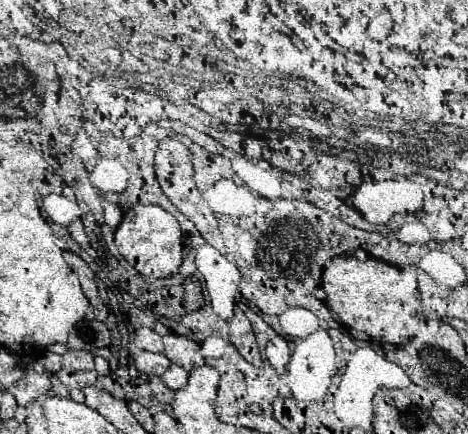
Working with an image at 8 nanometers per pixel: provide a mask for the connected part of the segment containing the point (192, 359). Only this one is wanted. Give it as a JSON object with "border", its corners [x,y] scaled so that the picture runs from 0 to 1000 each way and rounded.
{"border":[[[357,767],[348,776],[348,813],[353,823],[361,823],[361,836],[387,841],[395,855],[408,855],[412,846],[434,836],[434,818],[429,818],[429,800],[425,790],[378,772],[378,767]]]}

